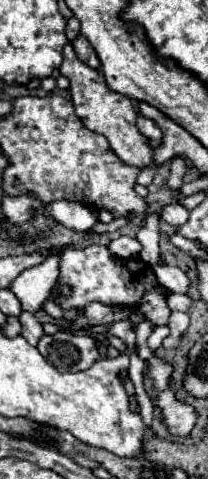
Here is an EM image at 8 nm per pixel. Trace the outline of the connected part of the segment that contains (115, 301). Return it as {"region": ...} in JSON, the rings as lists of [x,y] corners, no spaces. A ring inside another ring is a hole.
{"region":[[[92,244],[82,250],[64,250],[60,252],[60,276],[56,286],[50,292],[50,300],[54,300],[64,310],[84,310],[90,302],[100,302],[106,306],[122,306],[122,308],[138,308],[142,296],[146,292],[168,292],[158,280],[152,268],[140,258],[116,258],[110,254],[108,246]],[[60,286],[68,286],[70,294],[60,294]]]}

